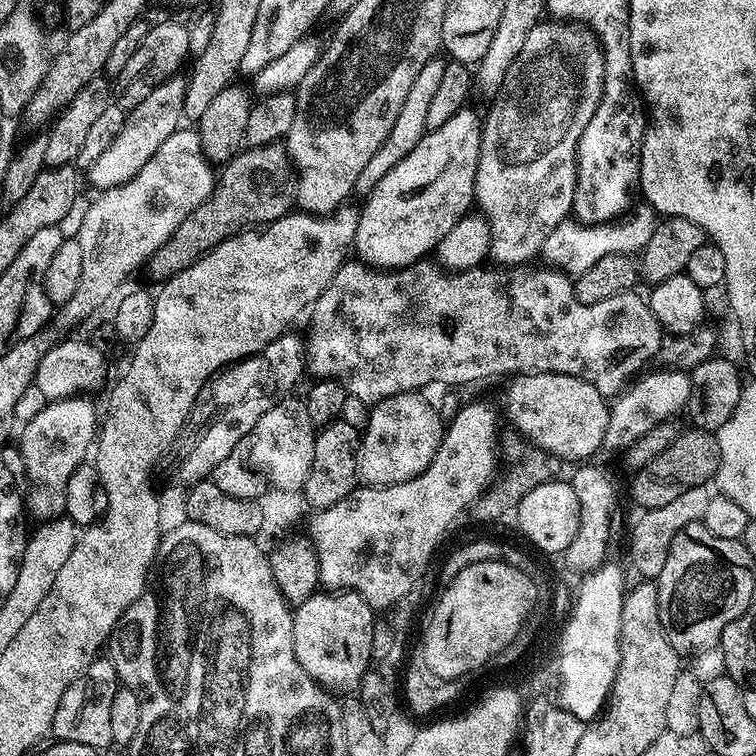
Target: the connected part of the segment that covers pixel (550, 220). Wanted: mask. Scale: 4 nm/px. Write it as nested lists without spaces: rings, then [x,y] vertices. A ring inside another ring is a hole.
[[[548,18],[534,26],[522,46],[522,51],[516,55],[510,70],[506,70],[506,78],[502,86],[491,97],[492,105],[488,108],[488,117],[482,120],[482,131],[480,133],[480,157],[478,158],[478,170],[476,171],[476,198],[475,203],[484,218],[492,226],[492,250],[491,259],[500,266],[524,266],[541,255],[543,243],[549,238],[550,232],[556,226],[569,219],[574,202],[574,190],[576,189],[576,160],[579,150],[579,142],[582,132],[594,118],[594,110],[598,110],[600,99],[604,94],[605,83],[605,60],[604,49],[601,40],[586,23],[579,20],[568,20],[561,18]]]

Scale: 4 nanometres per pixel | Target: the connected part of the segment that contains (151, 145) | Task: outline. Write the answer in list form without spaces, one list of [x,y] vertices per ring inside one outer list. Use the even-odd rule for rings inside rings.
[[[183,75],[171,76],[125,115],[118,138],[114,138],[114,142],[110,142],[109,148],[98,158],[98,162],[94,162],[94,166],[86,170],[86,180],[88,176],[96,190],[130,182],[130,178],[134,178],[134,174],[138,174],[138,170],[142,170],[142,166],[146,166],[146,162],[150,162],[150,158],[158,154],[158,146],[162,146],[162,142],[166,142],[166,138],[170,138],[170,134],[174,134],[184,120],[187,85],[188,81]]]

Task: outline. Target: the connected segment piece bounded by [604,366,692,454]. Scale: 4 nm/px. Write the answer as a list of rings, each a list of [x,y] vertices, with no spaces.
[[[664,366],[659,370],[661,372],[645,371],[611,401],[604,439],[604,448],[607,451],[623,453],[654,426],[673,419],[678,414],[675,412],[683,413],[687,409],[688,399],[692,397],[691,375],[672,366]]]

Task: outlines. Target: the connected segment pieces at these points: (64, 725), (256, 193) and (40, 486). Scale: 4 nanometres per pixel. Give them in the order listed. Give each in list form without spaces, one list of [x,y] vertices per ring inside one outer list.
[[[97,658],[86,666],[86,670],[62,694],[62,702],[58,702],[58,710],[54,714],[51,735],[57,741],[66,743],[82,743],[93,750],[109,747],[110,738],[110,709],[114,702],[114,694],[122,687],[116,677],[112,661],[107,658]]]
[[[287,143],[263,144],[257,148],[245,147],[219,169],[215,188],[174,230],[174,234],[148,260],[146,272],[163,282],[186,270],[198,258],[206,255],[211,248],[218,247],[223,240],[239,232],[255,230],[289,215],[297,207],[296,183],[298,172],[294,167]]]
[[[79,394],[48,402],[40,413],[23,425],[20,456],[28,475],[26,506],[37,516],[37,521],[65,515],[66,482],[70,482],[70,474],[89,459],[90,449],[98,435],[98,416],[96,420],[96,408],[86,396]]]

